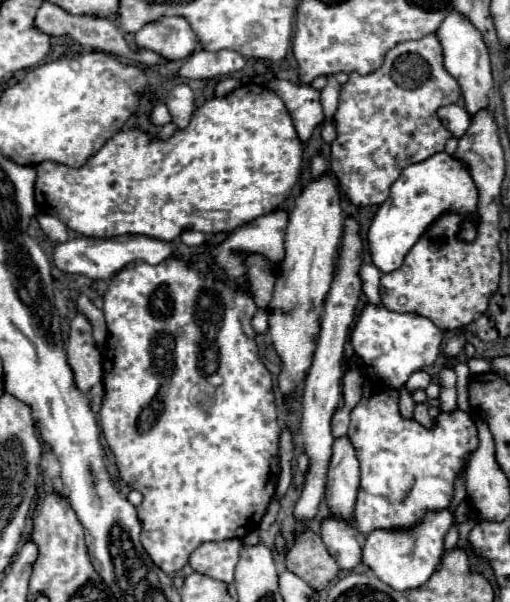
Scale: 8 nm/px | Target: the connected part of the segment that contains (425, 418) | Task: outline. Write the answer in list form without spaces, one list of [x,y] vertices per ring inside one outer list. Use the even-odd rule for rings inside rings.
[[[424,403],[416,405],[416,411],[414,411],[414,419],[416,419],[420,425],[424,425],[426,429],[432,429],[432,427],[434,427],[434,421],[430,419],[430,415],[428,415],[428,407],[426,407]]]

